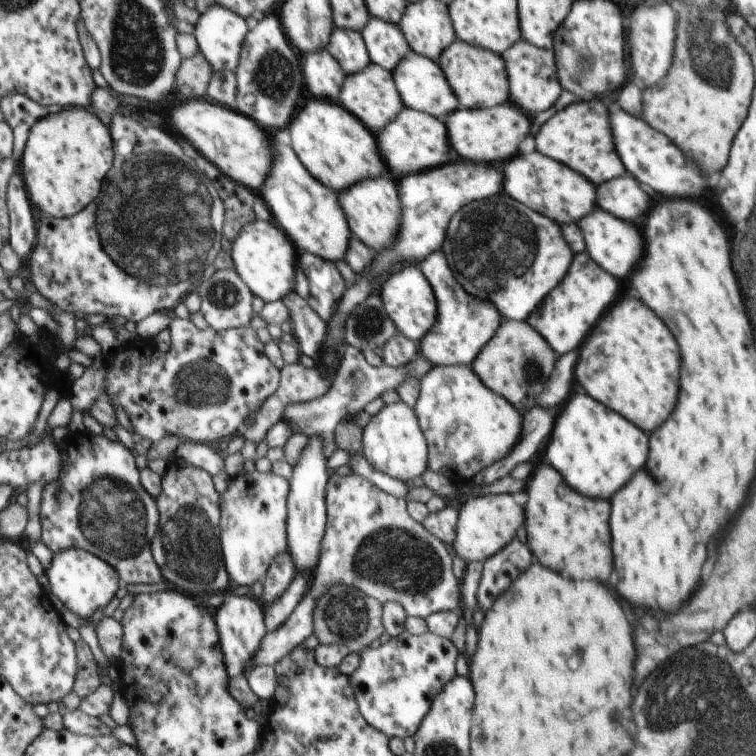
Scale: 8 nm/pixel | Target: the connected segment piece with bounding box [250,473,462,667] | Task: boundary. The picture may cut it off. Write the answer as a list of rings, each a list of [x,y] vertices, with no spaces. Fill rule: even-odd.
[[[337,473],[328,478],[324,502],[327,508],[326,534],[320,545],[320,562],[316,566],[315,574],[310,578],[309,587],[296,606],[290,618],[278,627],[276,632],[267,631],[262,637],[260,648],[254,654],[254,660],[250,662],[252,667],[260,665],[274,666],[280,662],[286,654],[290,654],[298,644],[306,640],[314,632],[314,610],[318,608],[316,602],[336,584],[350,586],[362,590],[366,596],[371,596],[386,604],[397,602],[402,605],[407,615],[428,618],[430,614],[446,611],[459,611],[461,592],[461,580],[454,576],[452,570],[453,557],[446,550],[446,544],[438,540],[434,534],[428,532],[424,525],[414,520],[408,514],[407,499],[396,498],[378,486],[374,486],[370,480],[362,476],[346,475]]]

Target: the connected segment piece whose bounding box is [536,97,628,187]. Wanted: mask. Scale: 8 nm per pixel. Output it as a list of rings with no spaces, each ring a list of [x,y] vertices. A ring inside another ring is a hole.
[[[600,97],[574,102],[546,120],[536,134],[536,150],[580,172],[596,187],[628,174],[614,148],[610,112]]]

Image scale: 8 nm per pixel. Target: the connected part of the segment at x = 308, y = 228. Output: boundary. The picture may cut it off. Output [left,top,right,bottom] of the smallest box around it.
[262,140,352,262]

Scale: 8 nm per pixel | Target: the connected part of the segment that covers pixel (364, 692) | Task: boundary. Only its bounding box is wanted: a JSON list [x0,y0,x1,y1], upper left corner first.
[350,630,458,738]

